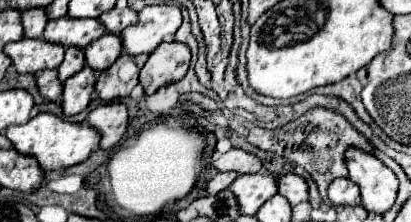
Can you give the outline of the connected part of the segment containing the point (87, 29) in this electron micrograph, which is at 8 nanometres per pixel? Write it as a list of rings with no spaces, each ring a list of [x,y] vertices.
[[[68,16],[60,20],[50,20],[44,30],[44,40],[52,44],[64,44],[64,48],[86,48],[90,42],[98,40],[104,34],[104,26],[98,20],[72,20]]]

